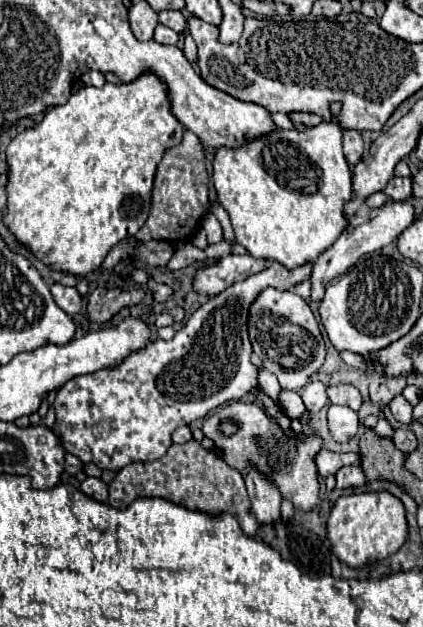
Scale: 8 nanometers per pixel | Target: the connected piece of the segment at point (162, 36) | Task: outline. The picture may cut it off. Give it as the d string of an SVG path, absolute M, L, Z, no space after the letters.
M157 25L157 29L155 29L155 37L153 37L157 43L165 43L165 45L177 45L177 41L179 41L179 33L175 35L175 31L173 29L169 29L169 27L165 27L165 25Z

